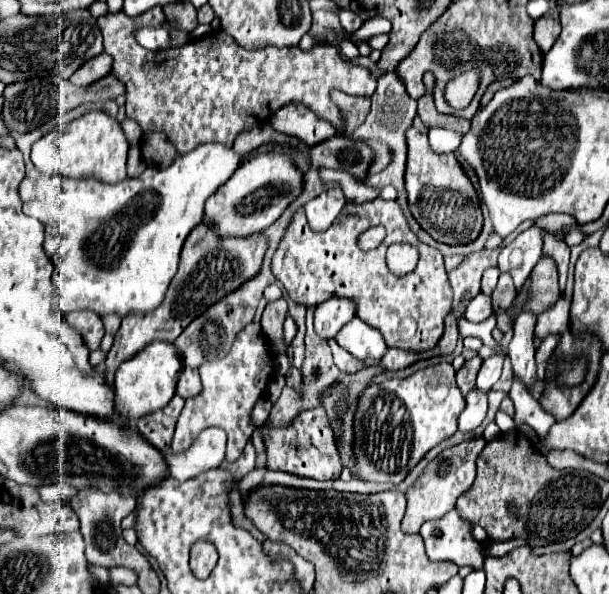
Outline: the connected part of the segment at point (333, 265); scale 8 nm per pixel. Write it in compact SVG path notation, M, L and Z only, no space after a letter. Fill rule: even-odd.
M376 197L372 201L366 203L346 203L342 213L336 217L336 221L324 231L324 233L314 233L308 227L306 215L304 215L304 207L300 207L290 225L286 227L286 233L272 257L272 275L284 285L284 289L288 291L290 299L294 303L300 305L318 305L326 299L330 299L330 295L344 295L356 301L358 311L356 315L366 321L368 325L380 329L380 333L384 335L388 347L408 347L408 351L420 351L420 349L432 349L438 339L442 337L444 331L444 317L448 315L450 307L452 307L452 289L448 283L448 275L444 269L444 257L436 247L424 245L422 241L418 241L418 237L410 231L406 217L402 215L402 209L396 201L386 201L382 197ZM374 225L384 225L388 235L386 241L374 249L374 251L362 251L356 245L356 237ZM390 243L412 243L418 251L420 251L420 261L416 265L416 269L404 277L396 277L394 273L390 273L388 265L386 265L386 249Z

